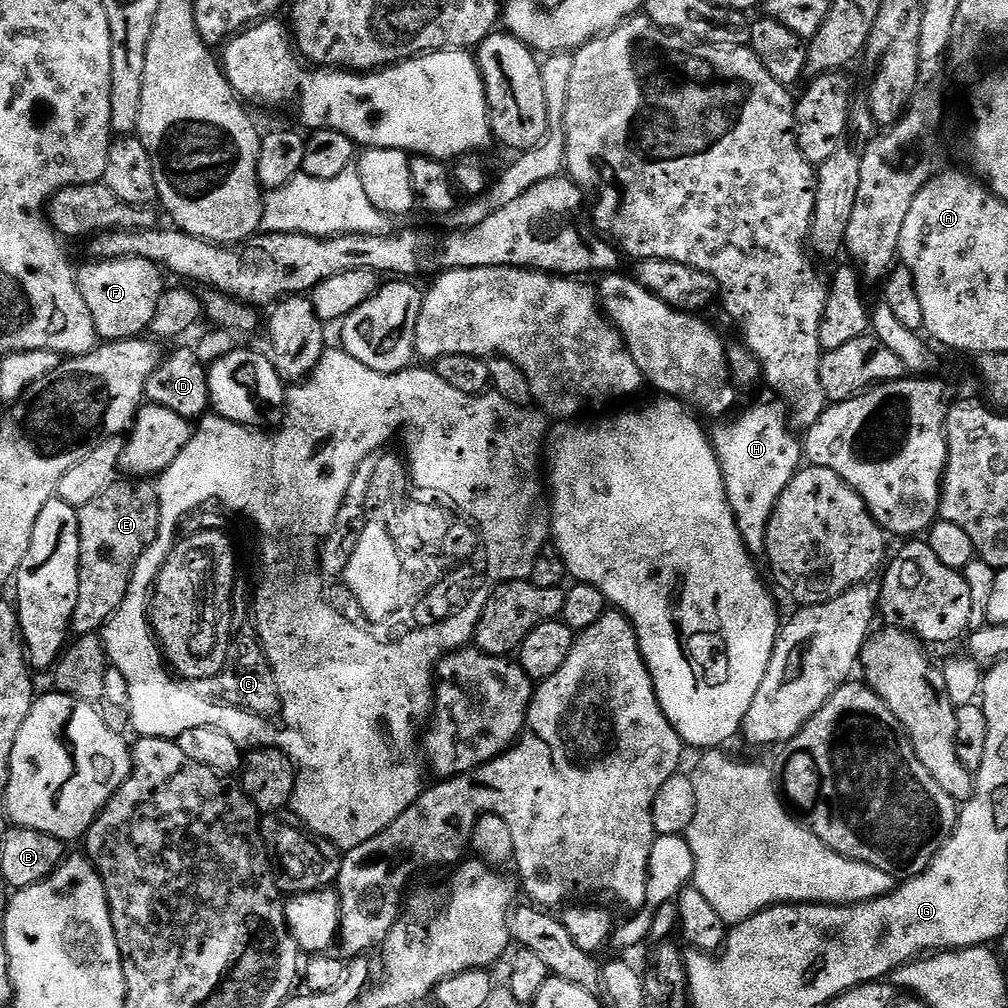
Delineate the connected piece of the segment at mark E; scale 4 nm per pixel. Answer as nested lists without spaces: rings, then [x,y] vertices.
[[[120,478],[106,486],[98,498],[76,513],[80,535],[78,606],[74,606],[71,631],[76,636],[95,636],[122,606],[138,558],[154,542],[160,525],[160,499],[156,484],[147,479]]]

